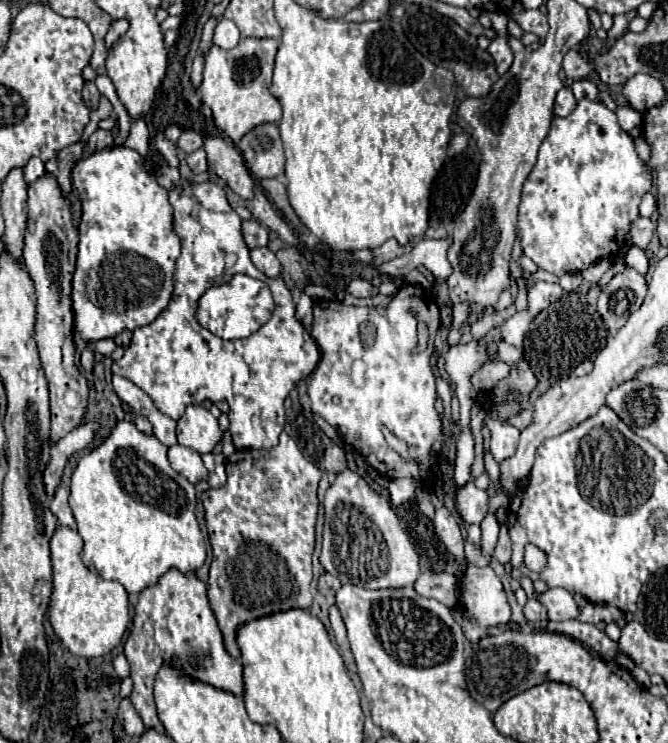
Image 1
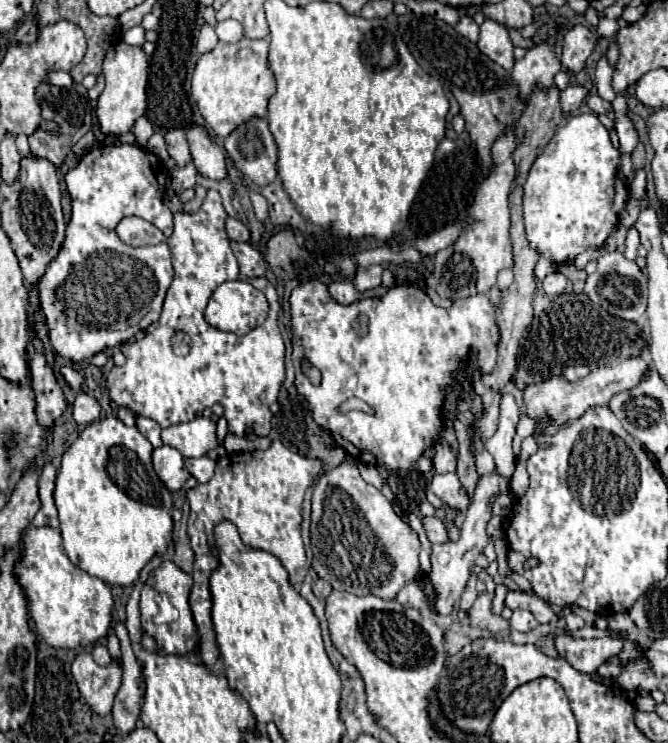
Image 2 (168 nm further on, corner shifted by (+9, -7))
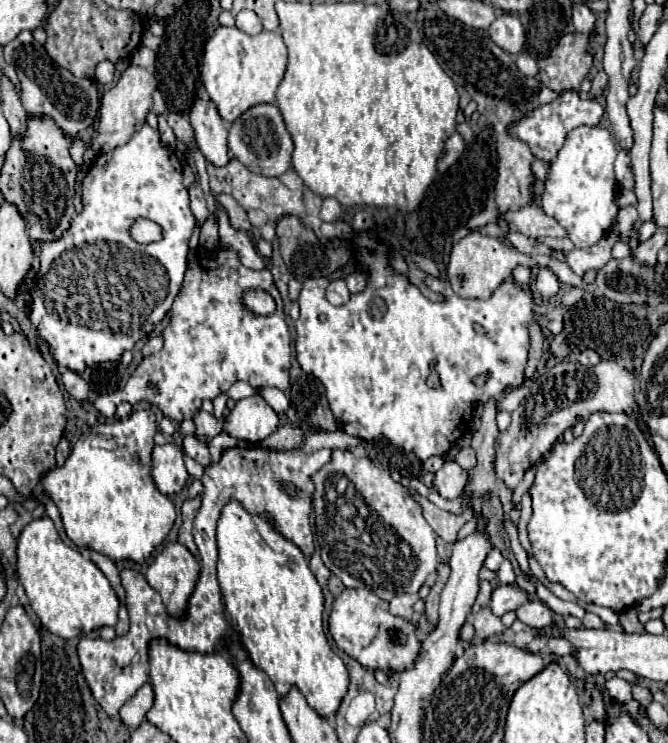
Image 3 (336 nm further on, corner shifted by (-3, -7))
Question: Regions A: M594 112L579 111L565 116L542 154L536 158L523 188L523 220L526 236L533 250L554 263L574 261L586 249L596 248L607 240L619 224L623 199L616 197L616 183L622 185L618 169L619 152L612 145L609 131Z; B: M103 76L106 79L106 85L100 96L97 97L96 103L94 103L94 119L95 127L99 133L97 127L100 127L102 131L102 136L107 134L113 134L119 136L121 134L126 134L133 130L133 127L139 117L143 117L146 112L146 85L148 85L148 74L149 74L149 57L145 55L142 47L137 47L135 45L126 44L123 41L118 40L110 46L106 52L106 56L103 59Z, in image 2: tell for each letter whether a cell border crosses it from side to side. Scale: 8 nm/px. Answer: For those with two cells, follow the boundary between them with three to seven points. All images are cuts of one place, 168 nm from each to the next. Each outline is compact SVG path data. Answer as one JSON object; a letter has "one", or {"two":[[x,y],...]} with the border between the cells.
{"A":"one","B":"one"}

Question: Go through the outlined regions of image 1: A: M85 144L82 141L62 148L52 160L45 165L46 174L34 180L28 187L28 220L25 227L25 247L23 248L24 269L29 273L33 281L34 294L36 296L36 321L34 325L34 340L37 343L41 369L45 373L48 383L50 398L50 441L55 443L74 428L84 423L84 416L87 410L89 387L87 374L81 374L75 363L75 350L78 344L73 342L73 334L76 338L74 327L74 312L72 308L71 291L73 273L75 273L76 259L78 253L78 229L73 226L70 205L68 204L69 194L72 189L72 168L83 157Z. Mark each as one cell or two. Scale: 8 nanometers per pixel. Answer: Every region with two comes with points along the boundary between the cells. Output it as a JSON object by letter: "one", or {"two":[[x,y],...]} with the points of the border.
{"A":{"two":[[46,173],[50,173],[56,179],[60,193],[66,200]]}}

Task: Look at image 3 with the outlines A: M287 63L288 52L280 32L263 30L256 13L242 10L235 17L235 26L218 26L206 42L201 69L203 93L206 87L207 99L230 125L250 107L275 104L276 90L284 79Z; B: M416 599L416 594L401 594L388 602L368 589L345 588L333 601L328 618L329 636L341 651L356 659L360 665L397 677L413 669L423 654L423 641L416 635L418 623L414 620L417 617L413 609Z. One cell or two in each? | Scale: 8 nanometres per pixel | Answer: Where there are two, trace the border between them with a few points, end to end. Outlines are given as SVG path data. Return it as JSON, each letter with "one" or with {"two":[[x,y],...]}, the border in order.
{"A":{"two":[[235,25],[250,35],[260,32],[262,29]]},"B":{"two":[[389,602],[388,608],[394,614],[413,620]]}}

